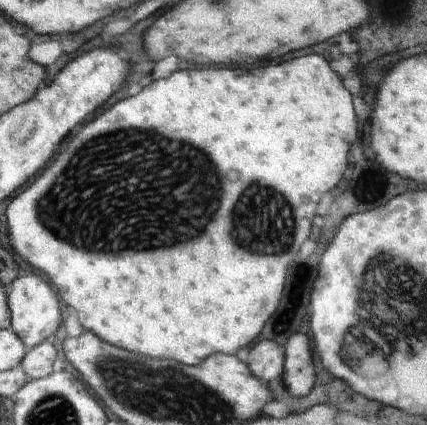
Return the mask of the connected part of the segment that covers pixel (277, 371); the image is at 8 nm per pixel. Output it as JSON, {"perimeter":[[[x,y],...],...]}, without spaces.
{"perimeter":[[[271,340],[259,342],[245,362],[251,374],[257,376],[263,384],[278,380],[283,374],[284,351],[277,343]]]}

